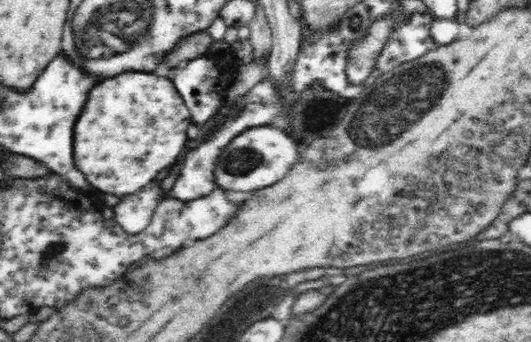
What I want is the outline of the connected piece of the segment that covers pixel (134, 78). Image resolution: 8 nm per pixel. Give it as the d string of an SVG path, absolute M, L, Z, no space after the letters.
M124 72L110 80L104 80L94 88L78 124L74 128L74 162L80 172L86 174L88 182L108 194L126 196L144 188L158 172L170 166L186 144L186 128L192 122L190 112L168 78L148 72Z

